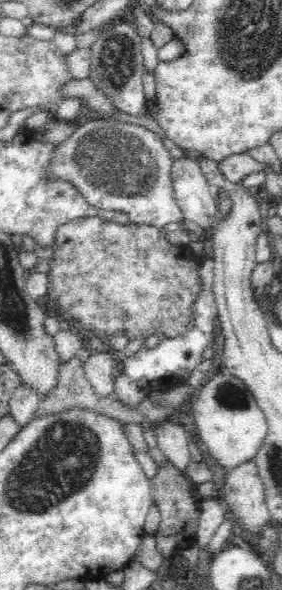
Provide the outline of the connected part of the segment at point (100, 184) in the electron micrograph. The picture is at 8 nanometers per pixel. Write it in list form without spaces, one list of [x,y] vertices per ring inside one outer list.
[[[89,120],[80,123],[74,133],[64,141],[64,147],[59,151],[59,155],[53,158],[48,174],[70,180],[93,207],[124,213],[128,215],[131,224],[164,229],[165,225],[182,223],[184,219],[184,212],[180,210],[173,190],[171,171],[174,162],[175,159],[163,139],[150,129],[117,120]]]

